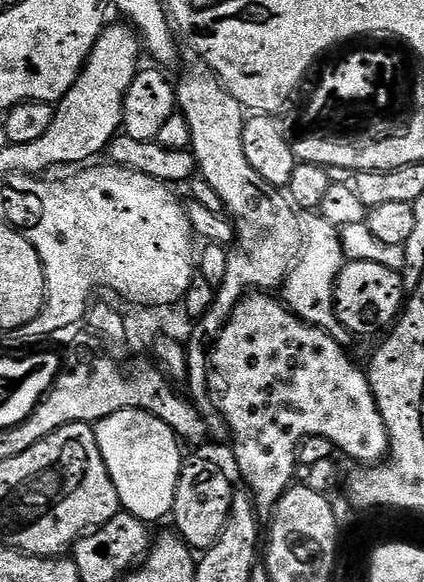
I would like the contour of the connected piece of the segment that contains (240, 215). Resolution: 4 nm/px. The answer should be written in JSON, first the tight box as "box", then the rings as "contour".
{"box":[176,60,304,439],"contour":[[[198,60],[195,63],[195,66],[190,66],[183,72],[182,79],[177,79],[176,106],[188,120],[188,128],[192,128],[190,149],[194,151],[200,174],[206,177],[207,184],[214,189],[215,196],[227,206],[225,209],[229,217],[236,223],[238,250],[229,251],[228,273],[224,275],[224,284],[217,286],[212,308],[208,308],[204,316],[196,319],[191,328],[190,338],[184,342],[186,347],[185,381],[190,382],[189,397],[198,411],[202,413],[209,437],[225,439],[228,434],[226,421],[216,408],[215,397],[210,393],[208,385],[210,352],[220,332],[224,332],[236,304],[244,295],[248,292],[274,292],[277,291],[277,286],[279,289],[285,283],[287,274],[294,269],[298,255],[304,249],[304,222],[303,219],[298,219],[299,211],[292,205],[291,199],[279,187],[268,184],[268,180],[264,180],[264,176],[260,176],[260,172],[256,172],[256,168],[248,164],[248,156],[244,156],[244,124],[247,115],[244,113],[240,100],[236,100],[236,96],[228,93],[225,86],[219,82],[218,75],[205,62]]]}

